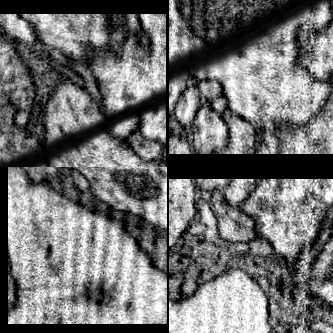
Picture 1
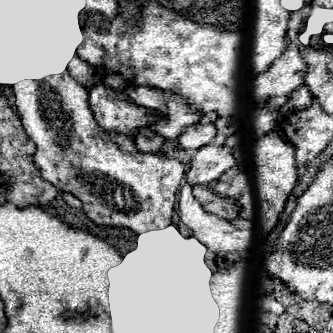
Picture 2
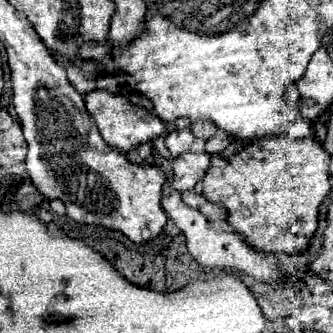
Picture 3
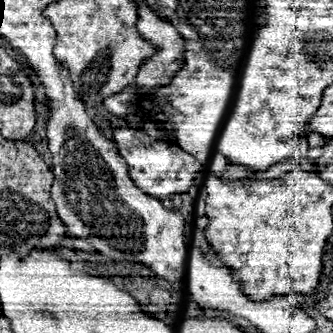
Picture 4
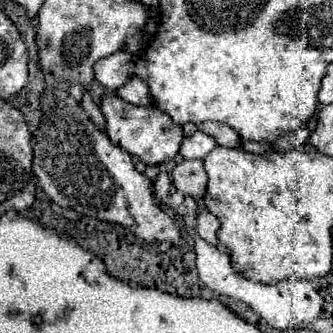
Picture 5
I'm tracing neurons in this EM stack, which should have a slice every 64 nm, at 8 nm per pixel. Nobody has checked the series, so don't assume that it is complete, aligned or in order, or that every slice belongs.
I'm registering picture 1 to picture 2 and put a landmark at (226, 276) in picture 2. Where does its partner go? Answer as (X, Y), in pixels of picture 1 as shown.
(225, 285)

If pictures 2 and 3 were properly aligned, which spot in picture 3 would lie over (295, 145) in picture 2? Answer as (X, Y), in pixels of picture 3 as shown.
(328, 150)

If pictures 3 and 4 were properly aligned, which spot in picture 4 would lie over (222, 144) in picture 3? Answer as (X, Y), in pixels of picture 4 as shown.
(226, 179)

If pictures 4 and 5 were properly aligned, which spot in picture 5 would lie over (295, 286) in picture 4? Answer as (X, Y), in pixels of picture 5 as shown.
(299, 264)

